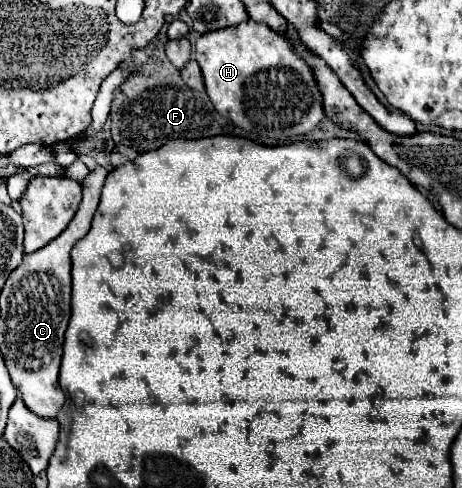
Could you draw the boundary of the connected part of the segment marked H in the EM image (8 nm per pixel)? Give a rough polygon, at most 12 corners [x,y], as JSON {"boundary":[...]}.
{"boundary":[[263,22],[195,42],[215,110],[295,140],[325,118],[295,46]]}

